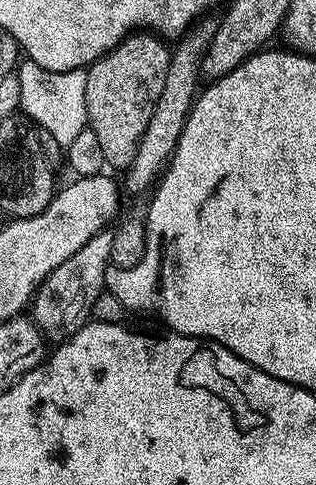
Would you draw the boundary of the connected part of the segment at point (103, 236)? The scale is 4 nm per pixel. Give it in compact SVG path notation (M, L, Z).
M103 230L92 237L72 258L64 258L38 285L32 297L33 319L45 333L62 332L69 334L87 319L92 302L106 287L106 269L111 263L112 238Z

